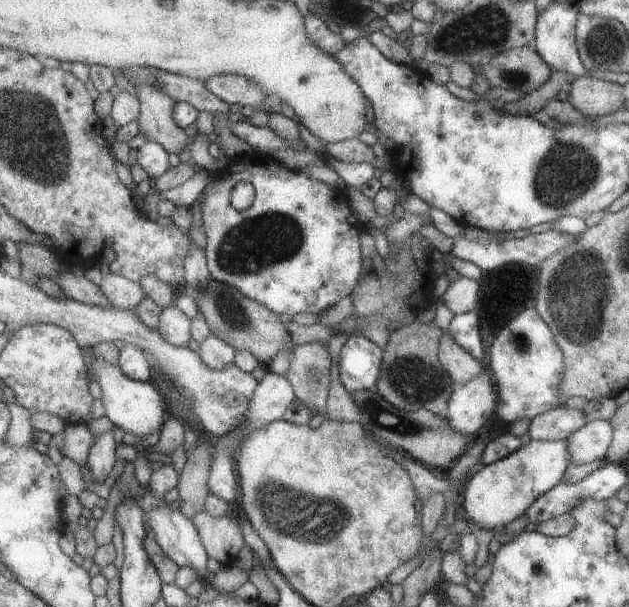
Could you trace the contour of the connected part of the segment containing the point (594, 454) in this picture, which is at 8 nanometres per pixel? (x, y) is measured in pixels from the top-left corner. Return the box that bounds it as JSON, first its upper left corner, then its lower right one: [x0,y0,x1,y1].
[567,420,613,465]

